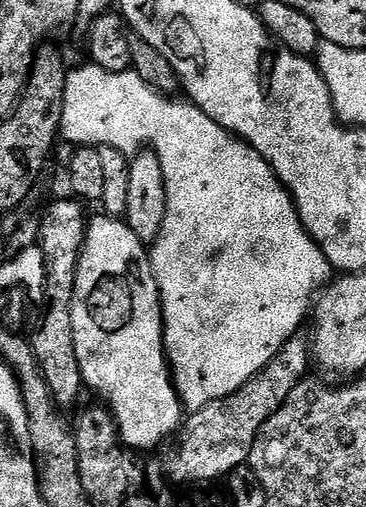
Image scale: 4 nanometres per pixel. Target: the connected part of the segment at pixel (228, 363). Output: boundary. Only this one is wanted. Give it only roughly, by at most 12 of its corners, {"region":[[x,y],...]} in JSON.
{"region":[[131,70],[67,71],[63,141],[151,144],[162,323],[216,402],[330,260],[254,147]]}

